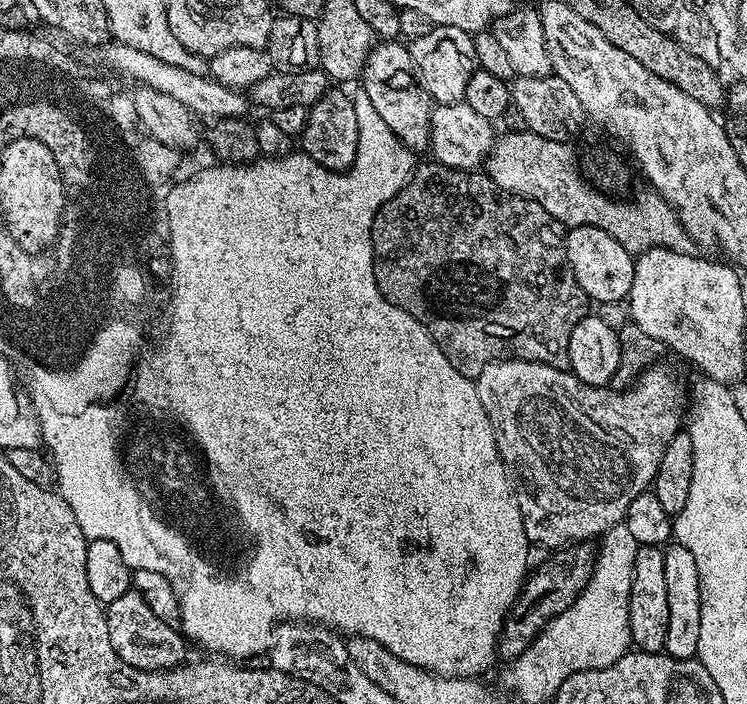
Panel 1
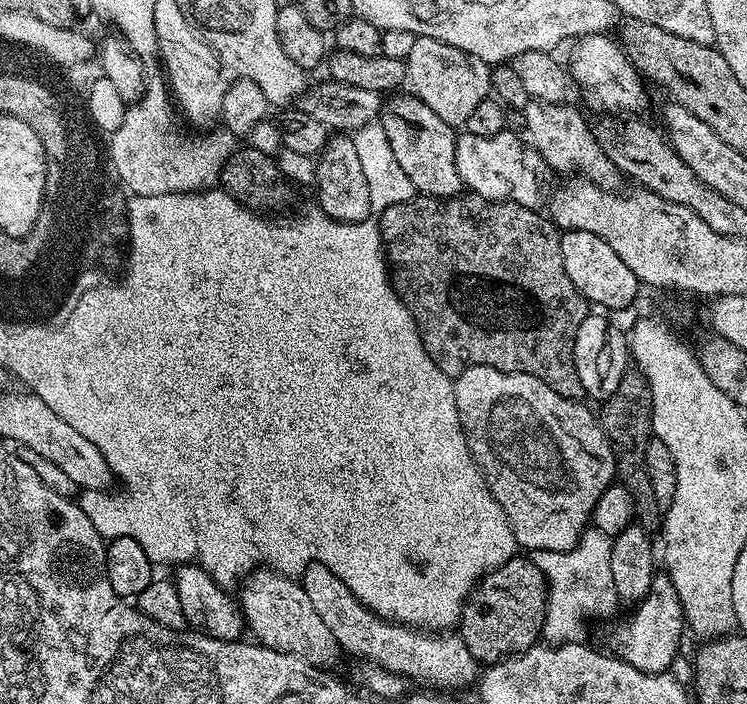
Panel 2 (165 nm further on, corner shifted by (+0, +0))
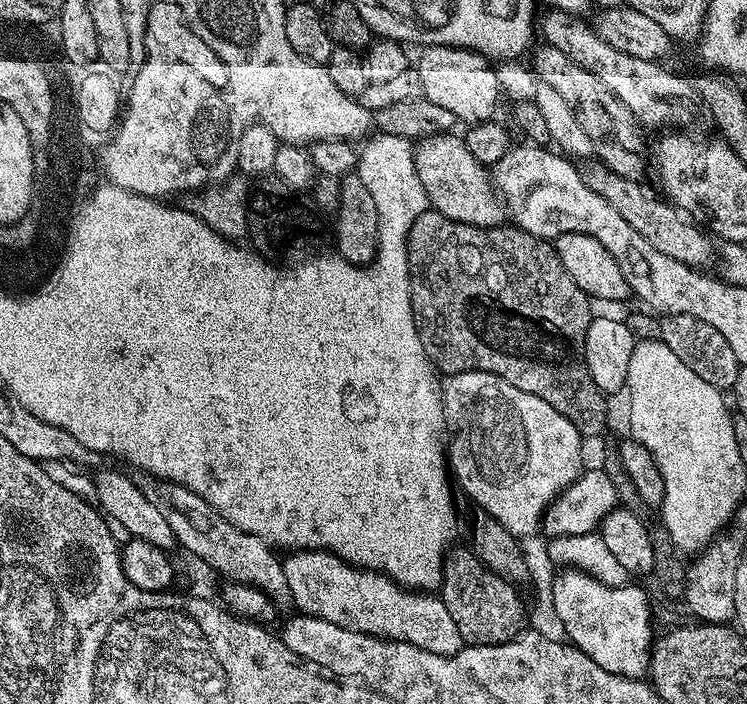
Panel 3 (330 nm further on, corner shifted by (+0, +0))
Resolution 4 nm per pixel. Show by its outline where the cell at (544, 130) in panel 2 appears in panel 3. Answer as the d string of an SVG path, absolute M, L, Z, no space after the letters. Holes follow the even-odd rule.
M599 170L600 172L583 173L584 181L594 190L594 194L602 194L654 250L662 250L666 258L674 258L674 262L682 262L686 266L697 270L703 269L704 264L712 260L712 244L709 233L703 227L697 226L691 219L685 218L680 209L669 204L665 199L650 196L640 180L628 180L624 176L617 176L614 172Z

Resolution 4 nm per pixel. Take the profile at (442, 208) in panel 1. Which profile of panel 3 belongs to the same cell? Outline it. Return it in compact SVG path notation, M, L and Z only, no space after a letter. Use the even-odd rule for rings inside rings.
M435 210L423 212L414 222L414 226L410 226L408 231L408 272L412 276L410 278L410 302L412 303L412 313L414 314L414 322L416 329L420 335L422 346L426 350L426 354L431 358L433 365L441 373L448 376L456 376L460 372L489 372L498 378L502 378L506 382L510 382L510 386L518 386L518 390L526 390L526 394L538 394L538 398L542 398L546 402L550 402L550 406L554 406L554 410L558 410L558 414L562 414L566 418L570 418L570 422L574 422L574 426L579 430L581 437L589 438L588 436L596 436L608 424L608 404L606 401L606 393L597 386L594 378L590 378L590 370L584 361L584 343L586 342L586 330L590 330L590 322L594 319L593 301L580 289L578 282L574 282L574 278L570 278L570 274L566 274L566 266L562 266L562 258L558 258L555 247L549 241L538 238L529 232L523 232L515 226L501 226L499 228L479 228L478 226L470 226L466 222L454 222L454 218L446 218L446 214Z

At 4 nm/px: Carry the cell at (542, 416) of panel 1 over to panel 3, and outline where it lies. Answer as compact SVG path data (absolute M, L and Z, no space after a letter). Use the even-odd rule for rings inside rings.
M460 372L456 376L448 376L442 384L442 395L444 397L444 423L448 435L446 440L446 460L450 465L451 475L454 477L458 488L458 483L460 483L461 490L470 499L477 500L484 507L481 509L487 515L495 518L502 526L506 526L506 530L510 530L512 536L525 538L524 536L532 536L535 532L539 533L544 522L544 514L548 511L549 506L552 505L552 501L562 495L578 479L582 469L585 467L585 441L582 439L579 430L574 426L574 422L570 422L570 418L558 414L558 410L554 410L554 406L550 406L550 402L538 398L538 394L526 394L526 390L518 390L518 386L510 386L510 382L506 382L489 372Z

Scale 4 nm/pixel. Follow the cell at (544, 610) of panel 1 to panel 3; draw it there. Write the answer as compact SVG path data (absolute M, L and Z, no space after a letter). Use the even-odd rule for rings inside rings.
M453 546L447 549L444 557L444 573L440 579L438 595L443 600L446 610L450 610L450 618L454 618L454 626L458 626L458 634L462 634L465 645L486 646L487 644L504 644L525 631L524 600L520 597L521 589L511 580L504 580L494 574L478 559L471 547Z

